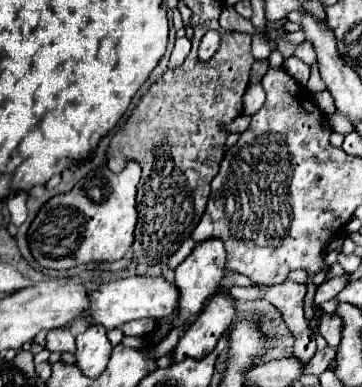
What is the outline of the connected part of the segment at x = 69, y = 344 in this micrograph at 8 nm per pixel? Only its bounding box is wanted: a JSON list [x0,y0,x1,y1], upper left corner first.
[47,327,75,351]

